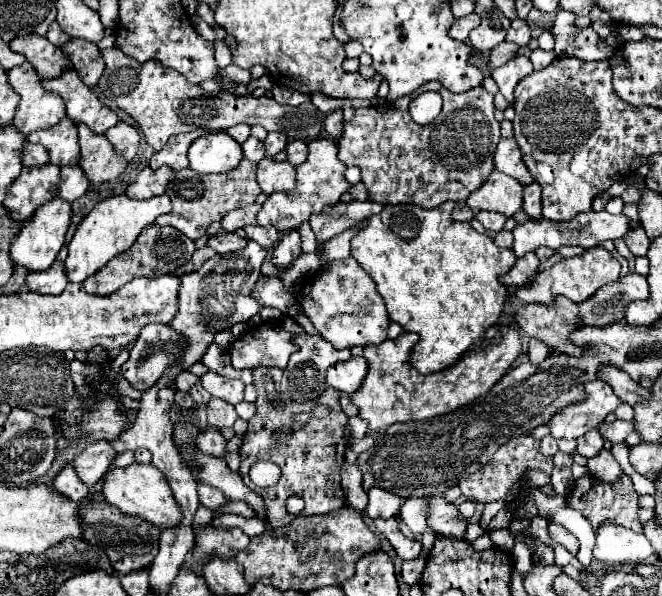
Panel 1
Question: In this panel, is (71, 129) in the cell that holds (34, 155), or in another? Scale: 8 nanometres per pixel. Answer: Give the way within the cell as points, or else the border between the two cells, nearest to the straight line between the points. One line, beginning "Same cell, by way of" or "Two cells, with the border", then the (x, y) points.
Two cells, with the border (28, 143), (42, 144), (42, 147), (45, 147), (46, 151), (49, 151), (50, 163)

